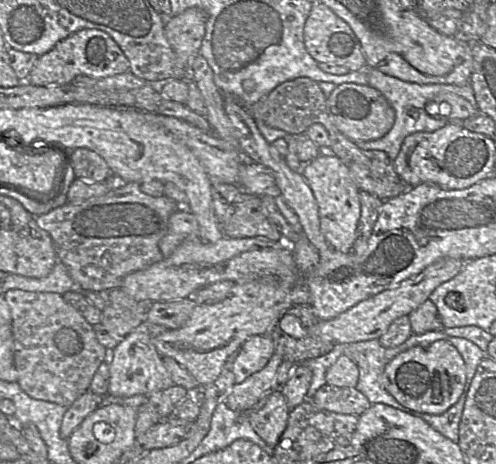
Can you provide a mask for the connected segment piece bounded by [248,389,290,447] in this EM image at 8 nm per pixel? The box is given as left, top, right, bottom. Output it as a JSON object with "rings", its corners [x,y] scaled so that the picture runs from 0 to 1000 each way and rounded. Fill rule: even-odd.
{"rings":[[[565,838],[534,856],[536,869],[526,881],[502,888],[500,909],[532,953],[552,963],[579,918],[585,881]]]}

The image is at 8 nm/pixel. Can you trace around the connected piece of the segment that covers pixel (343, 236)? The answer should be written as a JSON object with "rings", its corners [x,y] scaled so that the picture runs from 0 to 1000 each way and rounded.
{"rings":[[[649,328],[611,358],[607,375],[639,435],[647,496],[663,534],[692,545],[708,541],[718,515],[728,444],[726,409],[710,384],[704,353],[665,328]]]}

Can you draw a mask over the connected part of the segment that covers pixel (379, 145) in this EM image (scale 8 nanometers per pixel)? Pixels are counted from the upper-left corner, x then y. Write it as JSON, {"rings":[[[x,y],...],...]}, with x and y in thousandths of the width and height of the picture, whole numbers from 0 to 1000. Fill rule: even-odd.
{"rings":[[[744,147],[744,185],[760,192],[786,222],[796,239],[796,265],[790,278],[770,297],[750,304],[722,304],[718,313],[732,323],[772,325],[792,345],[804,332],[821,293],[839,284],[873,284],[903,269],[901,254],[879,254],[857,237],[861,222],[879,205],[897,198],[917,200],[960,224],[956,196],[948,179],[925,185],[917,181],[843,181],[819,177],[772,155]]]}

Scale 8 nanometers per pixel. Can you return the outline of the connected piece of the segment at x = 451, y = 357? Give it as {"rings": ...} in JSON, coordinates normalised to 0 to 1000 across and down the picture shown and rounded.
{"rings":[[[901,733],[831,748],[796,767],[770,804],[770,832],[808,873],[843,888],[891,892],[927,858],[940,830],[940,789]]]}

